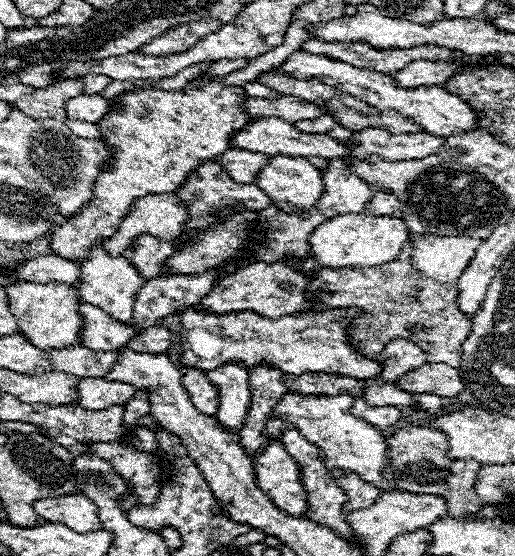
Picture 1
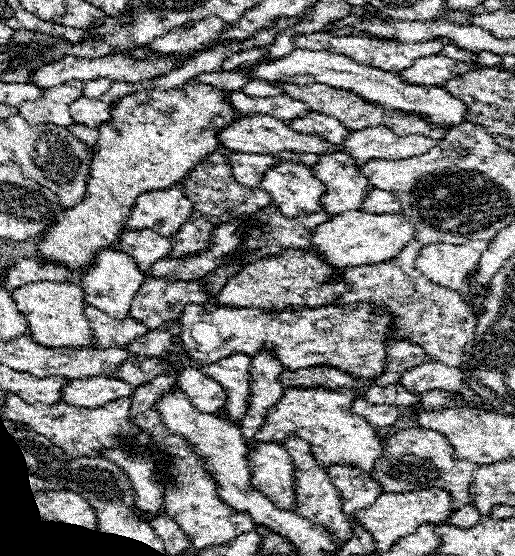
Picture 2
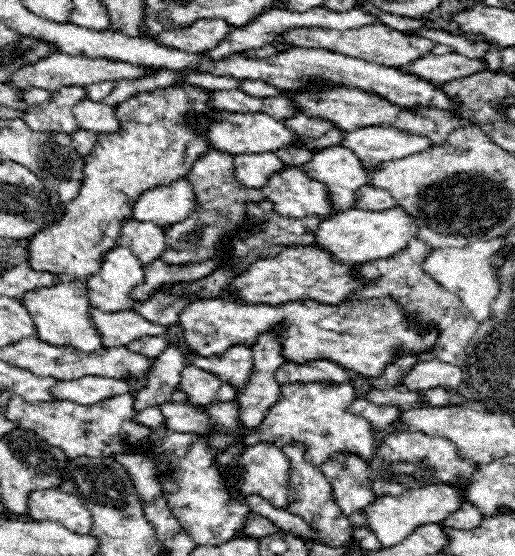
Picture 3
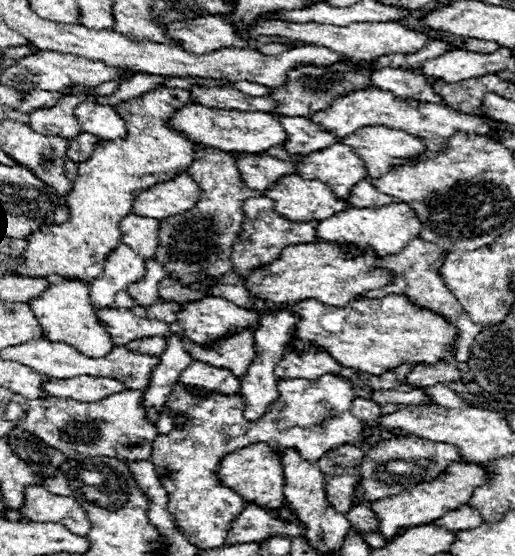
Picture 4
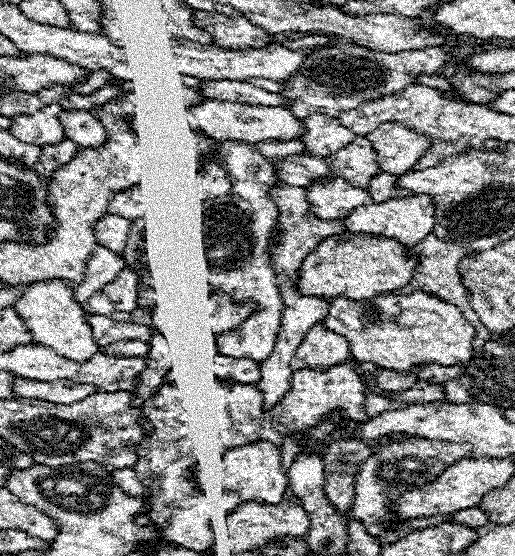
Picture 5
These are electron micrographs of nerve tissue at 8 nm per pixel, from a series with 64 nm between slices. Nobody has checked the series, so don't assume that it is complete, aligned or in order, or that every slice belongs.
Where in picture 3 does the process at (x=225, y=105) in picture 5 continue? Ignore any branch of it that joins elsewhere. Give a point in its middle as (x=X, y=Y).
(x=237, y=134)

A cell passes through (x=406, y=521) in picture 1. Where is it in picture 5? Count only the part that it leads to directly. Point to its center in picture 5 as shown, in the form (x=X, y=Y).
(x=464, y=486)

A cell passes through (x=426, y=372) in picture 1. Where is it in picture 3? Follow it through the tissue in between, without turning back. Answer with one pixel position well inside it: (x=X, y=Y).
(x=432, y=374)

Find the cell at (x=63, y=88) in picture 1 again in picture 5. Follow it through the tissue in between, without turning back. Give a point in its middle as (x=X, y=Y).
(x=43, y=128)

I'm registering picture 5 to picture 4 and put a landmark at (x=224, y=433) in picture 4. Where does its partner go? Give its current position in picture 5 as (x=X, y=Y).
(x=234, y=431)

